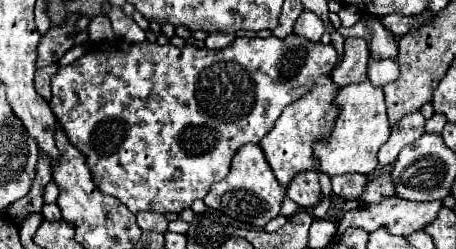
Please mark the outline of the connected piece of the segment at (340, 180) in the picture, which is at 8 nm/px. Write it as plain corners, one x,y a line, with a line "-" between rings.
343,174
343,176
335,176
335,178
331,180
331,184
333,184
333,194
337,194
339,198
345,198
345,200
359,200
361,194
365,192
367,176

